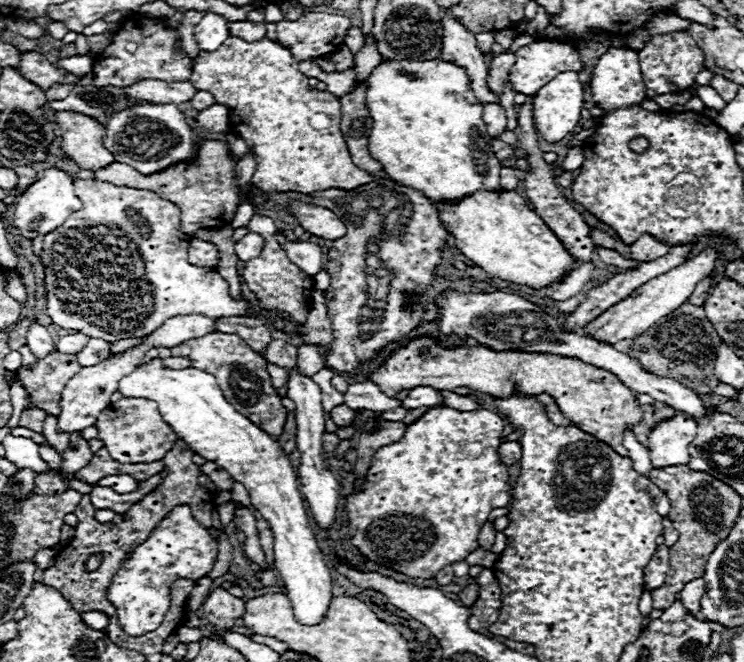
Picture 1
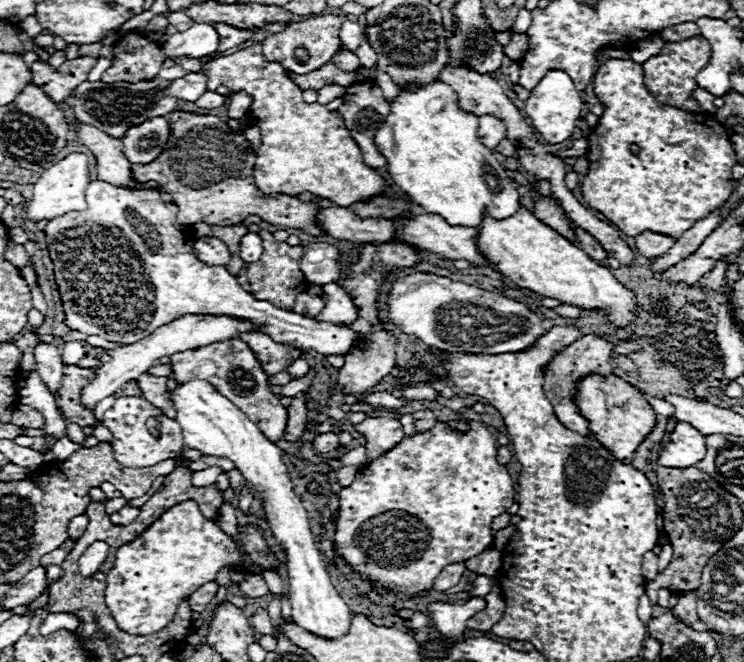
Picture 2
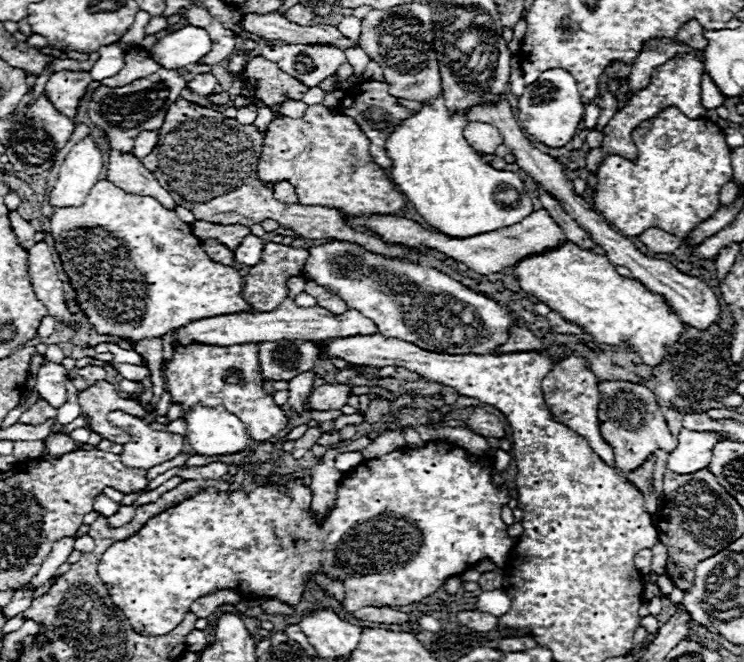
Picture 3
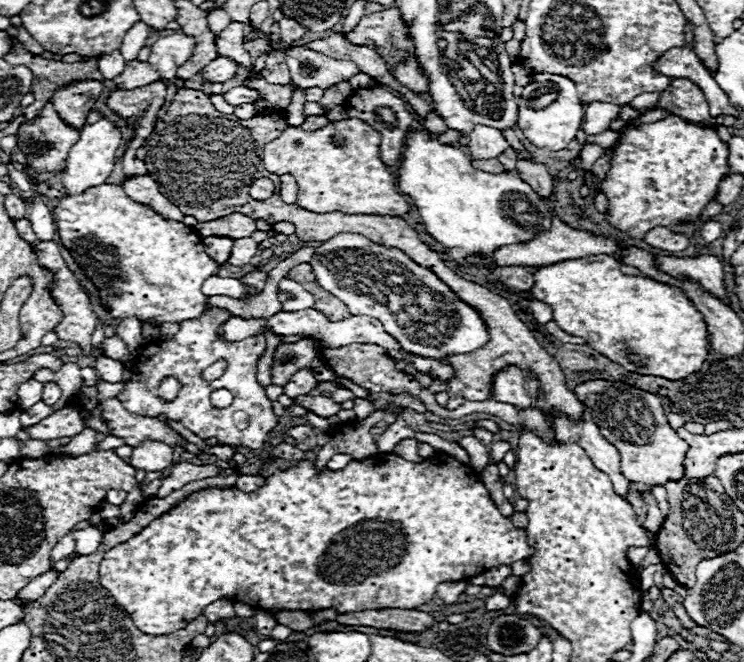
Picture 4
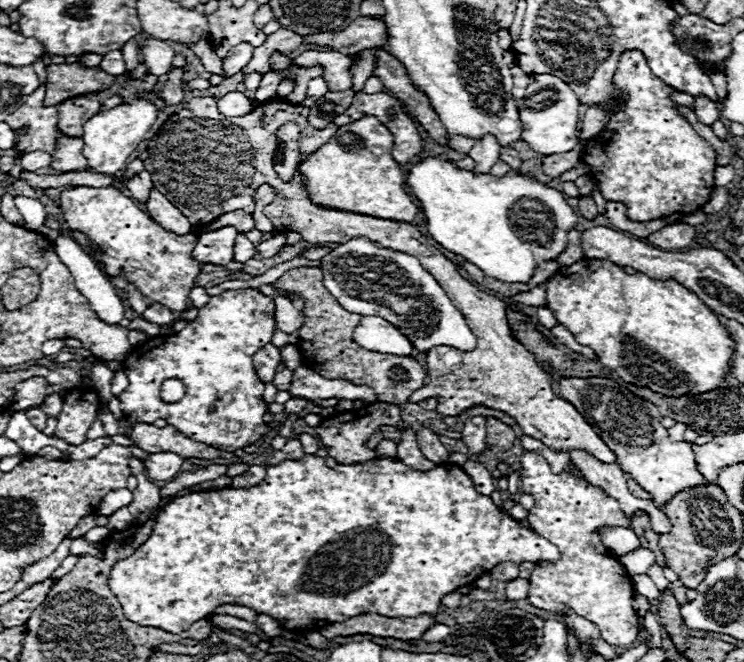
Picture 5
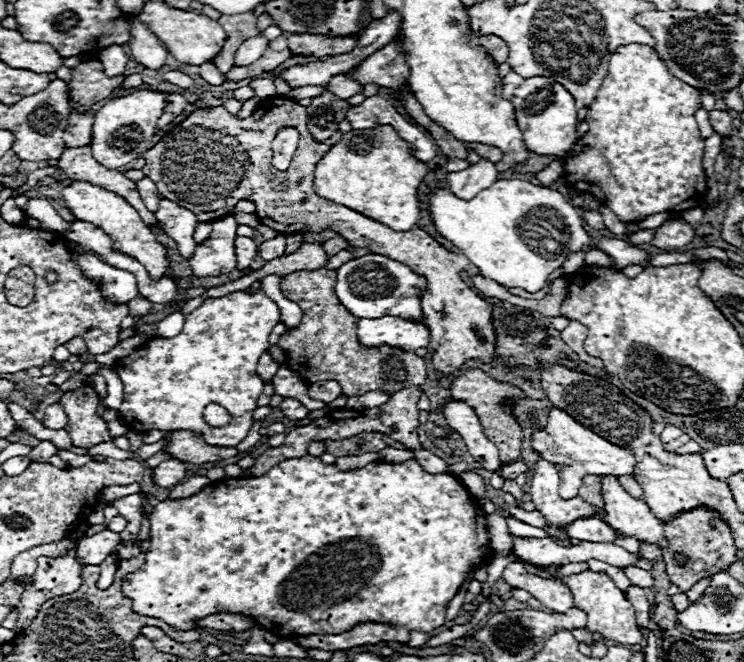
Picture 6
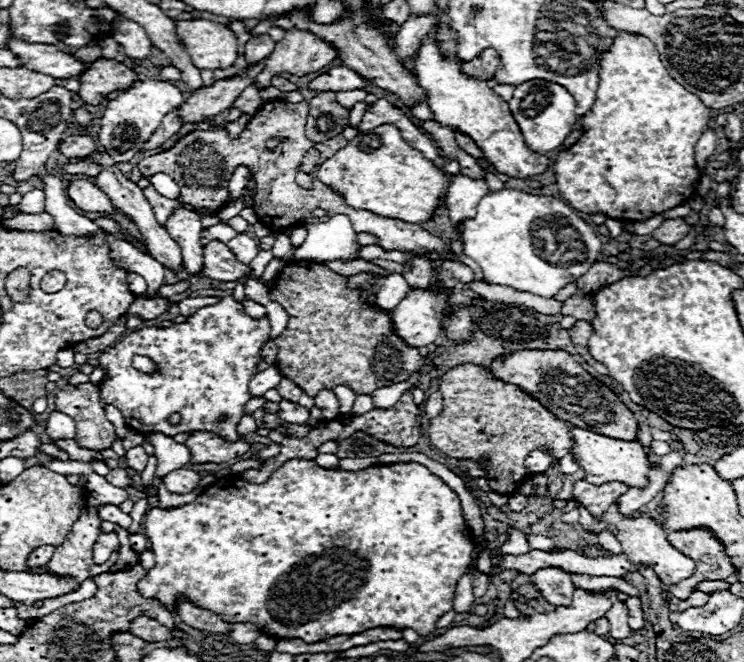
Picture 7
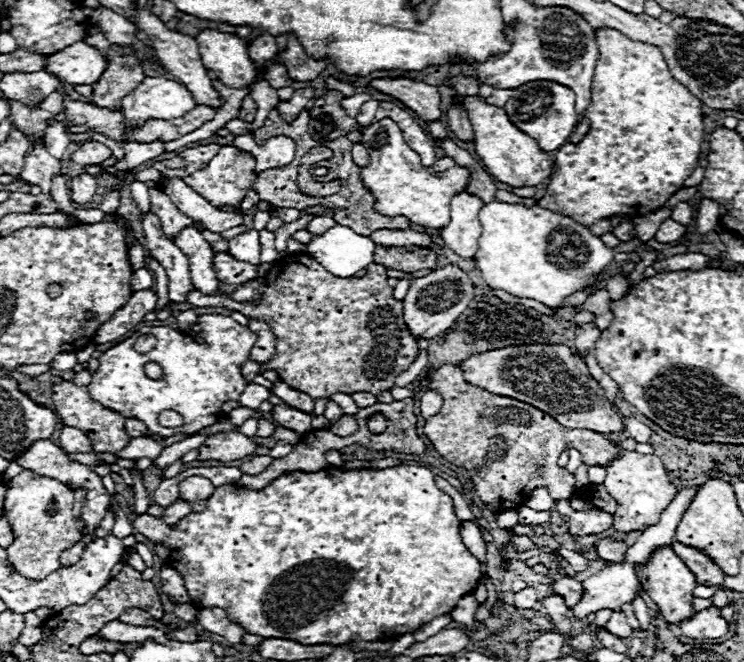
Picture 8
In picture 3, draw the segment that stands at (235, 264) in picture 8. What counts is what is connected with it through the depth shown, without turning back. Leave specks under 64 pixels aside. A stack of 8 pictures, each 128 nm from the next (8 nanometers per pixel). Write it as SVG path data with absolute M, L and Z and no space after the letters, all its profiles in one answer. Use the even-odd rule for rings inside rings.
M214 238L204 240L204 242L202 242L202 248L204 248L204 252L206 252L214 262L220 262L220 264L226 264L226 266L232 266L232 264L234 264L234 254L232 254L232 250L230 250L228 246L216 242Z

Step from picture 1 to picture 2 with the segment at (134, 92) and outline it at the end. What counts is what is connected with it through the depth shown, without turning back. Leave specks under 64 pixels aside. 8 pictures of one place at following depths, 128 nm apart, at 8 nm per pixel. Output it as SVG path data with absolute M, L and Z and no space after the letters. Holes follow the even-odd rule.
M202 72L188 74L188 78L178 78L168 88L168 94L176 94L182 100L196 102L208 90L208 78Z

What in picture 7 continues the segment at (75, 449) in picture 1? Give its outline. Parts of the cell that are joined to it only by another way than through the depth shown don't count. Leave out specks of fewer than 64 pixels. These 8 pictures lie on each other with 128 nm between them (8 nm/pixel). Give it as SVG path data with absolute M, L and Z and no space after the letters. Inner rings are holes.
M52 412L46 420L46 434L54 440L72 440L76 438L76 424L66 414Z

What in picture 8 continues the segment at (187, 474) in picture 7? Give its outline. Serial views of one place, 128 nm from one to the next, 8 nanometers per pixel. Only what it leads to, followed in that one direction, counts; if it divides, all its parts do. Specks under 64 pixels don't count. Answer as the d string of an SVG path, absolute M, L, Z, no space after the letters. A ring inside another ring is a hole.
M202 476L186 478L186 480L180 484L180 496L182 496L184 500L188 500L188 502L208 500L212 494L214 494L214 484L212 484L208 478L202 478Z

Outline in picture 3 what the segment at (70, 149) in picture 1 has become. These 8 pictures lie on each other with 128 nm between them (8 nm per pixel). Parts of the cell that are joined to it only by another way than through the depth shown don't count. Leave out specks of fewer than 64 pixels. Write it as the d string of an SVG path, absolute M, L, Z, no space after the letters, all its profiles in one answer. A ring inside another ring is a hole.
M110 150L106 168L108 168L108 180L120 186L122 190L128 190L130 194L150 194L164 208L168 210L176 208L176 202L170 198L170 194L156 182L154 174L146 170L138 158Z

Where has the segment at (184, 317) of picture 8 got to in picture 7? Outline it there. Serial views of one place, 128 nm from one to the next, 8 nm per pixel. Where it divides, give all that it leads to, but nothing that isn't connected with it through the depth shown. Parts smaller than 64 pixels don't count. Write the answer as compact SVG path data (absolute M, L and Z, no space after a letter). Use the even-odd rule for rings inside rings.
M200 296L200 298L186 298L186 300L180 300L178 302L178 310L182 316L192 316L198 308L204 308L204 306L210 306L210 304L216 304L220 302L220 298L212 298L212 296Z

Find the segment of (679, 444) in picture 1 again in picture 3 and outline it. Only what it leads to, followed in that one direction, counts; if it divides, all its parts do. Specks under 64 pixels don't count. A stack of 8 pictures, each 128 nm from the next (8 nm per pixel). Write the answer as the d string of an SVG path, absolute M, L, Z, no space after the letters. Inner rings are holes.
M682 428L678 440L680 446L668 456L668 470L676 474L692 474L702 468L708 468L714 444L728 438L716 432L690 432Z

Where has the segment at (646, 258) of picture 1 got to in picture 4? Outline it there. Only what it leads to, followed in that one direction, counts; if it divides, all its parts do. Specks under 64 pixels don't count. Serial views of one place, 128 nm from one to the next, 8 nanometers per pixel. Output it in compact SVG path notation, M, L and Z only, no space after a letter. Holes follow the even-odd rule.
M656 226L652 228L644 240L654 246L654 248L660 248L660 250L668 250L668 252L680 252L680 250L686 250L688 244L690 244L690 238L684 236L684 234L678 234L678 232L672 232L670 228L664 228L664 226Z

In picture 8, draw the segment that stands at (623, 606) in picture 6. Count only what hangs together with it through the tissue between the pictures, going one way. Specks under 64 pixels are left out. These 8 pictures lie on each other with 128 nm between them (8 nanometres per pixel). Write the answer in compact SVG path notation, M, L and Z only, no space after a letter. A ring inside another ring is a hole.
M620 612L620 614L612 614L612 618L608 620L608 624L604 626L610 634L616 634L618 638L630 638L632 636L632 628L630 624L626 622L626 616Z

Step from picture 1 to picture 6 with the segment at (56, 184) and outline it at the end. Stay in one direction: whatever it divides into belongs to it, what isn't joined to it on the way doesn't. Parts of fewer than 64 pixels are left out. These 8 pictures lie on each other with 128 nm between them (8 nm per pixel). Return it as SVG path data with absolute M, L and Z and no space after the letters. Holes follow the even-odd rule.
M134 90L128 96L112 98L106 106L102 106L96 112L94 124L92 124L92 156L108 168L122 168L130 164L132 160L140 158L148 148L146 144L140 144L144 140L150 140L156 134L156 120L164 114L164 108L168 104L168 92L160 90Z

